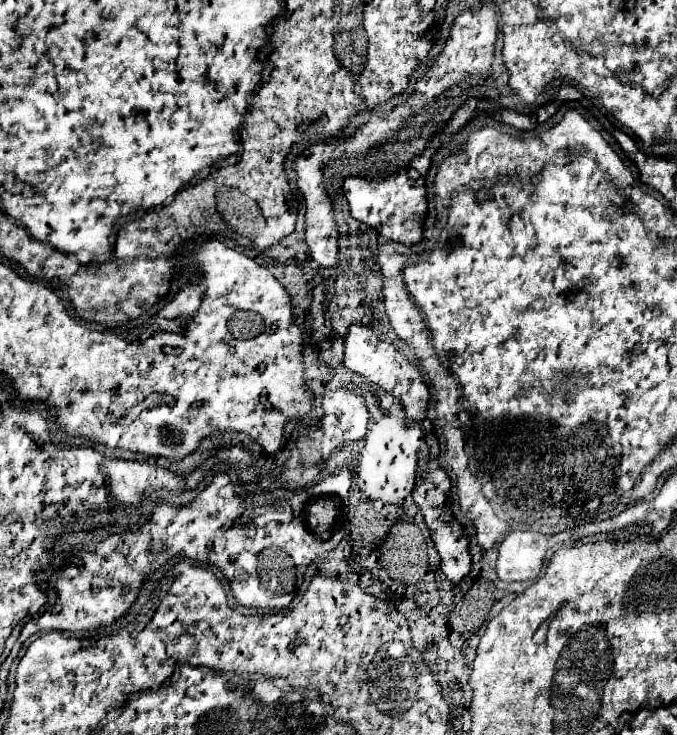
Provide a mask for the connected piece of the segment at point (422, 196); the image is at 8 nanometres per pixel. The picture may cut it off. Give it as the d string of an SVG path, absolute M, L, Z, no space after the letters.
M426 151L422 157L414 159L408 169L402 169L384 181L348 177L342 189L344 189L344 197L350 203L352 217L376 229L380 235L384 235L390 241L396 241L408 247L420 243L424 237L424 221L428 215L424 177L430 167L430 157L432 157L430 151Z

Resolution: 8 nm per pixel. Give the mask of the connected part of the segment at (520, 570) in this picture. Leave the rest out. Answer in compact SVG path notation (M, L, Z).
M510 533L498 551L498 577L502 581L532 581L540 575L546 551L554 545L554 537L542 533Z

